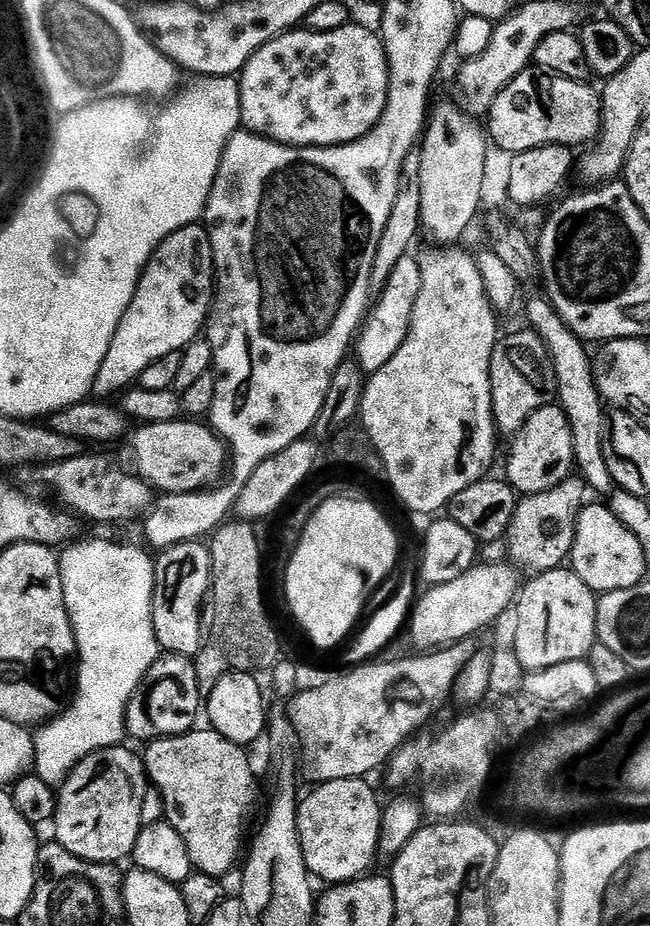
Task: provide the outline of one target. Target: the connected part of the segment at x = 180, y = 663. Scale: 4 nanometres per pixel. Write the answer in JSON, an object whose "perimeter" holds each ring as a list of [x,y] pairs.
{"perimeter":[[[161,655],[150,666],[138,690],[130,698],[124,727],[129,737],[151,742],[183,736],[197,727],[196,715],[202,712],[202,693],[196,683],[196,665],[187,656]]]}

